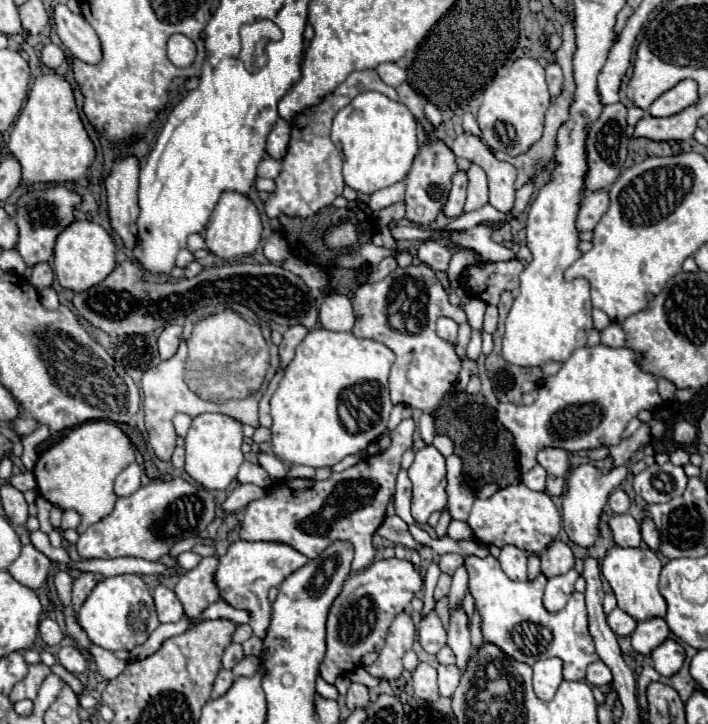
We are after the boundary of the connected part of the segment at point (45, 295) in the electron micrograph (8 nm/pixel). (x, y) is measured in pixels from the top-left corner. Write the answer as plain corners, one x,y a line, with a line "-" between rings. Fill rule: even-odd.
47,287
41,291
41,303
47,307
47,309
57,309
59,307
59,299
57,299
57,293
53,287

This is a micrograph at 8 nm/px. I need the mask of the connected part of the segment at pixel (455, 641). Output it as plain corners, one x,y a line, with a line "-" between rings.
457,607
451,611
451,621
447,629
447,645
453,649
457,657
457,667
463,671
469,661
469,653
473,653
471,635
469,635
469,619
463,607

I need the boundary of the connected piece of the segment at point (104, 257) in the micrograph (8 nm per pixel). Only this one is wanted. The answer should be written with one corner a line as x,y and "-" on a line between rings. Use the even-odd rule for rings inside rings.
75,221
55,241
53,269
63,289
71,289
75,293
91,289
115,269
115,243
101,225
91,221

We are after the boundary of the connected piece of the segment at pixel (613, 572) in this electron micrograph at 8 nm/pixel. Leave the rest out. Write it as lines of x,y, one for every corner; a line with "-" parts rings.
613,547
607,553
607,557
603,559
601,571
603,571
603,577
609,581
613,593
617,597
619,609
629,613
635,621
665,617
667,603
665,603
663,595
659,593
659,587
657,587
659,573
661,573
661,561
659,561
655,551
651,551
651,549
633,549
633,547
629,547
629,549

